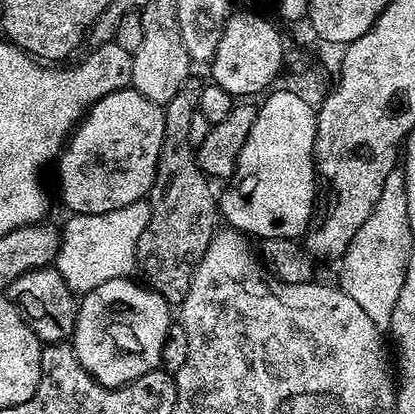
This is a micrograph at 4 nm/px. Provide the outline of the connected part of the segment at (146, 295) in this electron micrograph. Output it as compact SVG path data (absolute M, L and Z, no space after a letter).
M129 278L107 280L105 284L84 294L77 308L77 323L71 339L73 351L77 353L79 364L83 364L89 375L104 386L125 386L161 366L163 336L167 336L167 328L171 325L171 306L148 285L133 281Z

